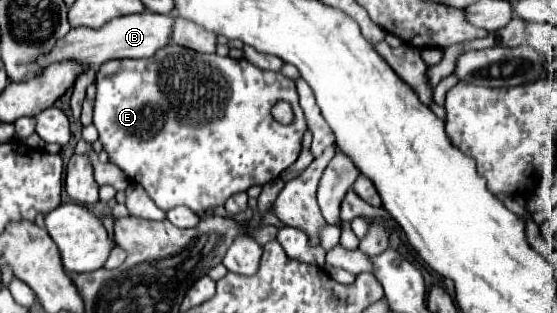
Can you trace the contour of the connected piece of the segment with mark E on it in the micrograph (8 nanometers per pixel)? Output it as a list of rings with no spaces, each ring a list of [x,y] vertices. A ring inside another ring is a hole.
[[[171,44],[171,46],[163,46],[163,50],[159,50],[159,54],[155,54],[155,58],[139,58],[139,60],[119,60],[119,62],[105,62],[99,72],[97,72],[97,98],[95,98],[95,114],[93,114],[93,124],[99,132],[99,142],[103,144],[103,150],[109,156],[109,162],[117,164],[129,180],[141,184],[147,194],[151,196],[151,200],[161,208],[161,210],[171,210],[175,206],[187,206],[191,210],[195,210],[197,214],[203,214],[207,208],[219,208],[225,204],[225,200],[237,192],[247,192],[251,186],[263,186],[275,178],[279,178],[279,174],[289,168],[299,152],[301,152],[301,140],[303,140],[303,132],[307,130],[307,122],[305,122],[305,114],[299,106],[297,100],[297,92],[295,92],[295,82],[289,80],[287,76],[283,76],[281,72],[265,72],[259,70],[257,66],[249,64],[245,58],[241,60],[233,60],[229,56],[217,56],[217,54],[199,54],[195,50],[187,50],[179,44]],[[285,100],[291,104],[293,114],[295,114],[295,122],[291,126],[283,126],[279,124],[273,116],[271,116],[271,108],[279,102]]]

